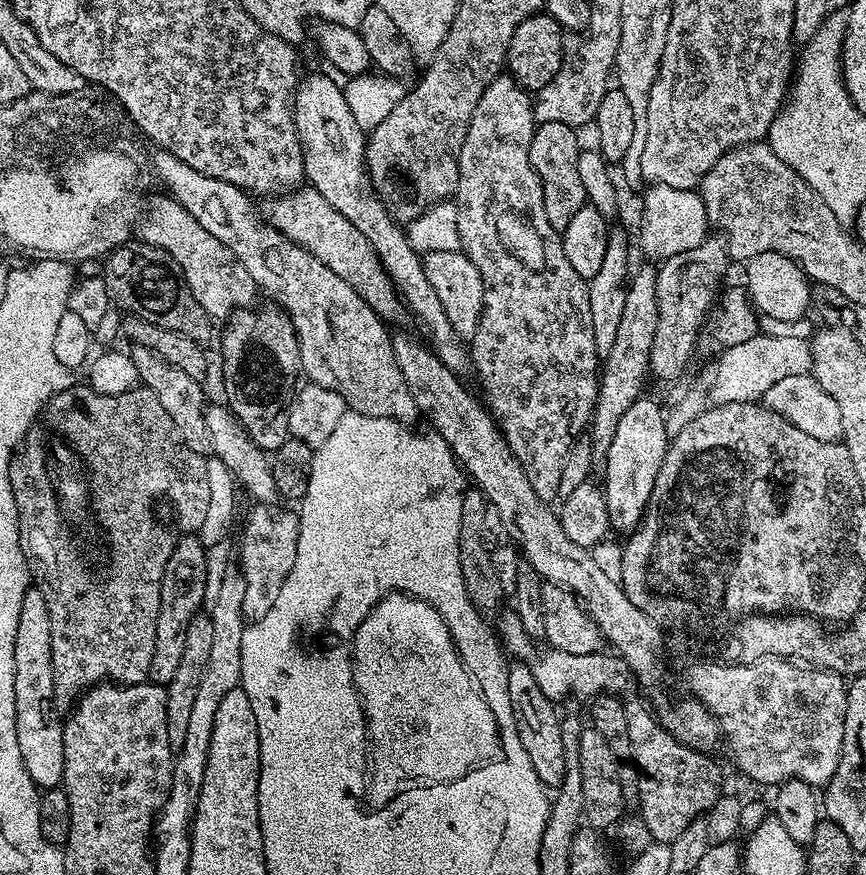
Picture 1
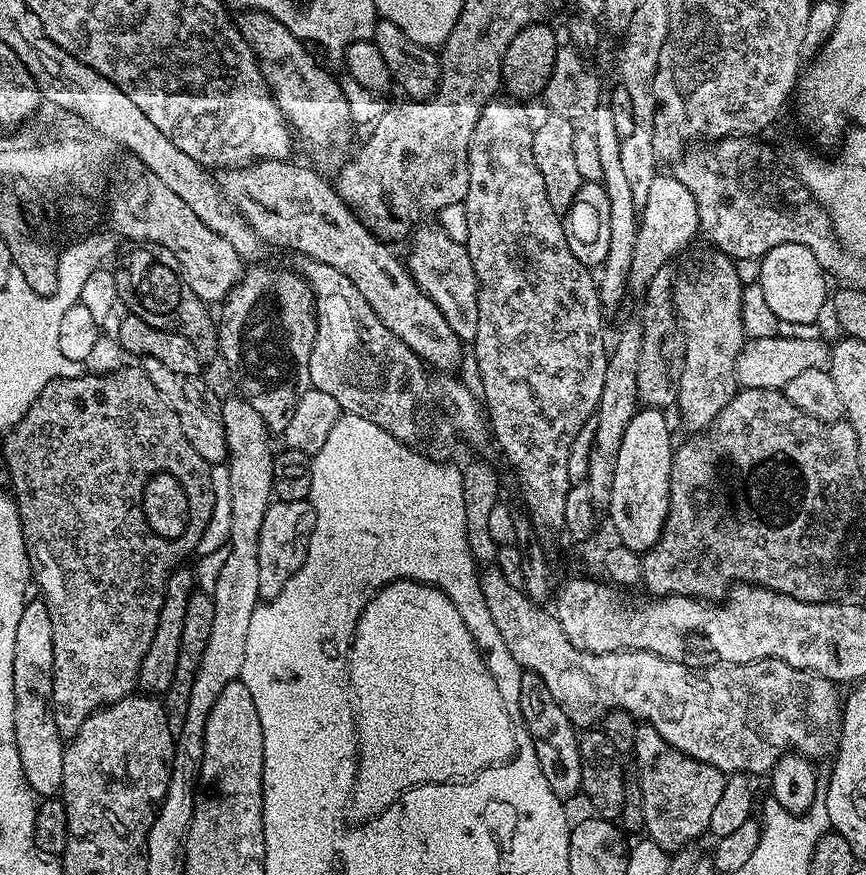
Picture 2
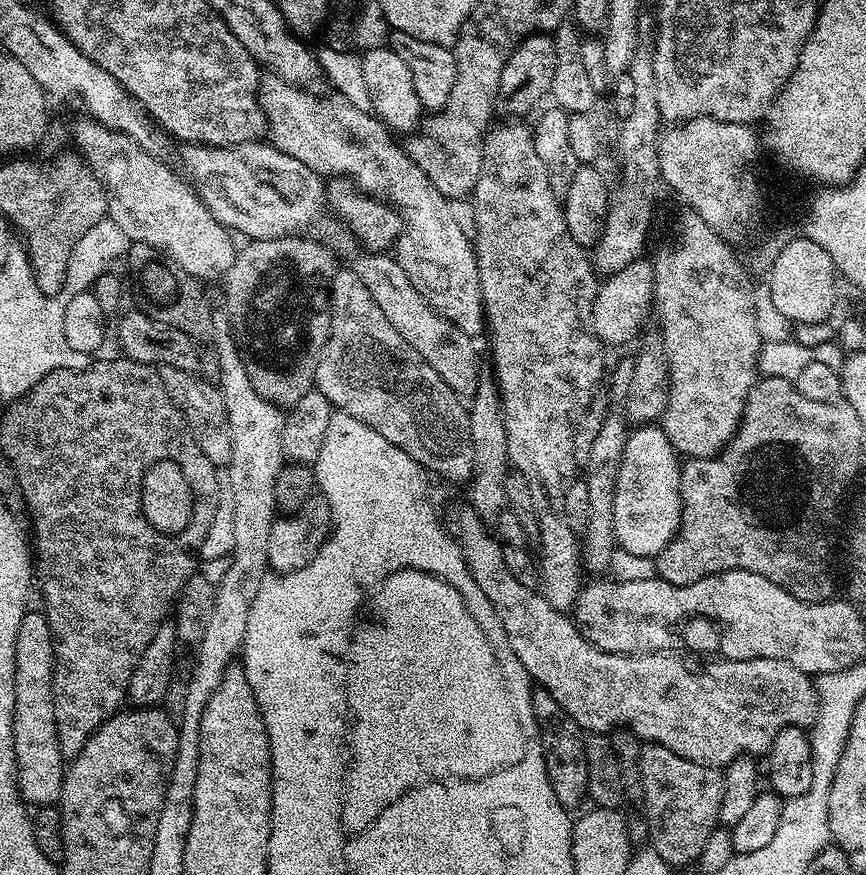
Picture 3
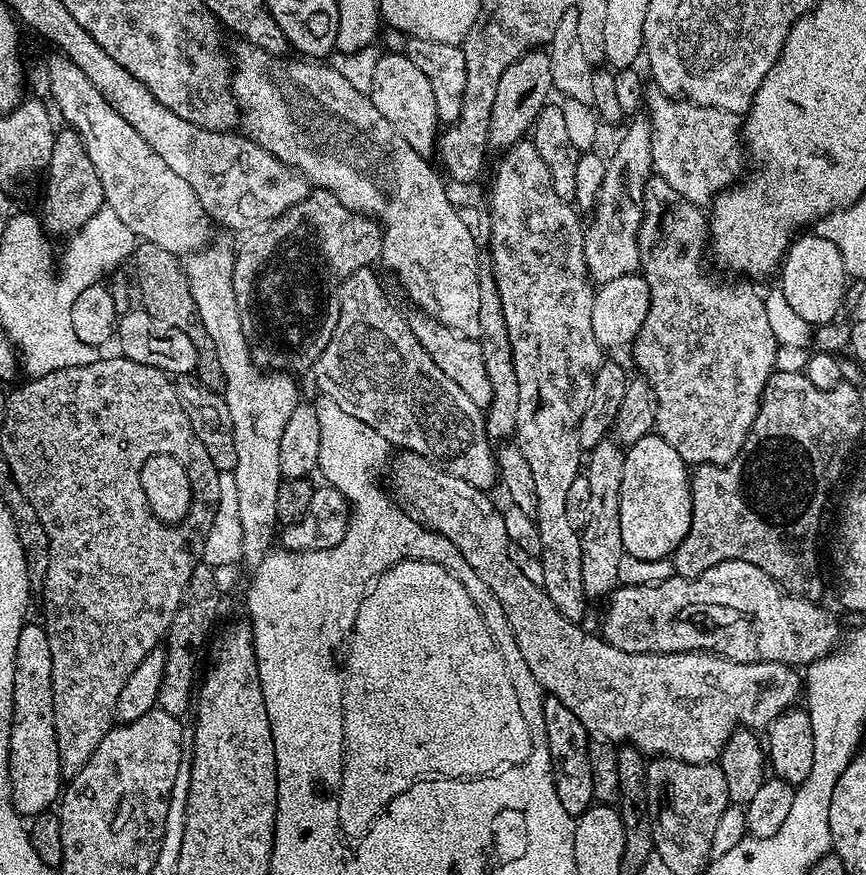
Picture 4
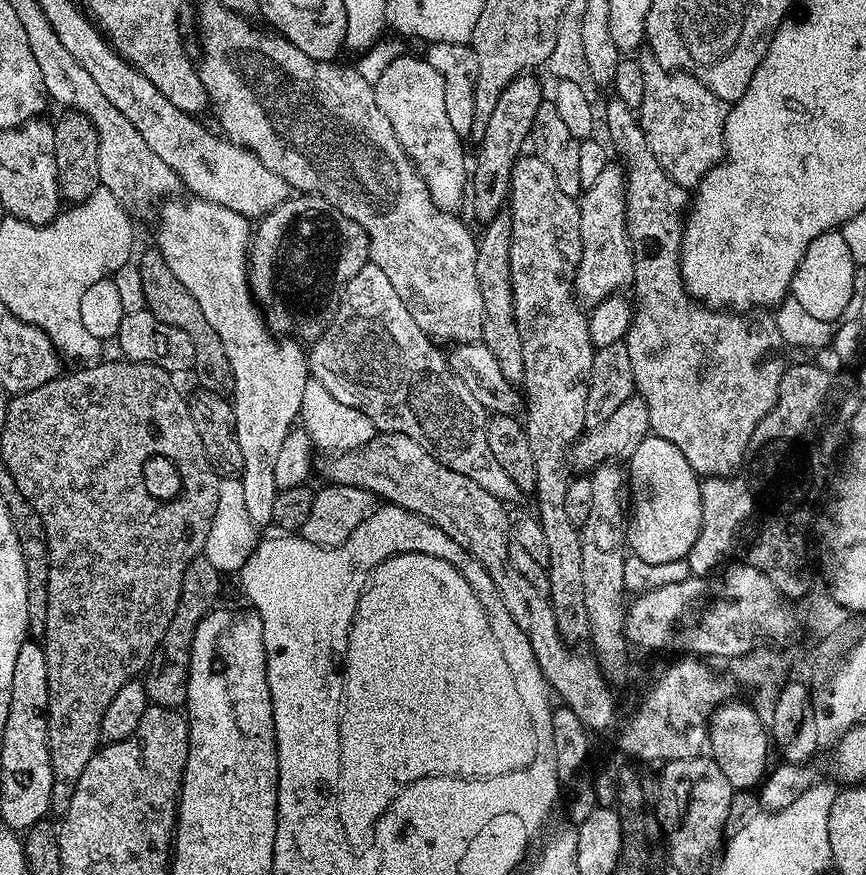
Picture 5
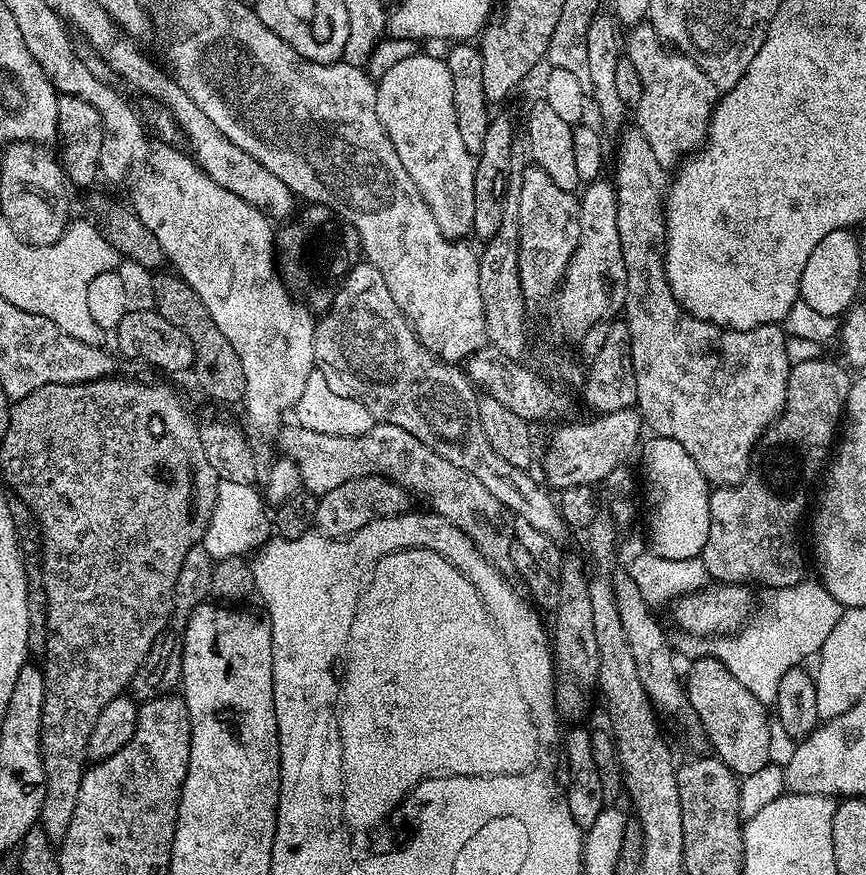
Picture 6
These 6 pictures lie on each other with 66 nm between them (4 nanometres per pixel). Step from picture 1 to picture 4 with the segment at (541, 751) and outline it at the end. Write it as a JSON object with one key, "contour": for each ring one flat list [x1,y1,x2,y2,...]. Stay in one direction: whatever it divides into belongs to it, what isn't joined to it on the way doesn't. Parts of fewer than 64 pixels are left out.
{"contour":[[545,695,544,698,544,737,550,750,552,763,552,777,554,790,558,794,558,802,566,809,566,814,578,818,587,808,592,807,594,801,594,781,590,779,590,754,588,742,590,734,582,722,558,698]]}

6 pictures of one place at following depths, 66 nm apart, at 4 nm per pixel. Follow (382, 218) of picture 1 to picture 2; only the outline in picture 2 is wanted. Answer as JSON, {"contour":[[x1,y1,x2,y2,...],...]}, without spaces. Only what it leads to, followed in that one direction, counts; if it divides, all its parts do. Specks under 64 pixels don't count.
{"contour":[[244,10,235,17,235,22,238,30,252,48,252,53,256,55,256,60,264,75,264,81,272,89,272,94,275,96,282,114,287,118,299,147,301,144,308,151,309,158,307,157,307,159,310,161,311,167,321,174,338,173,341,168,345,167,346,161,349,159,348,143,352,140,352,128,354,129,350,106,346,106,346,94,341,81,339,79,336,81,308,53,309,45,305,41,294,38,294,34,290,34,290,30,286,30,286,26,282,26,282,22,278,22,278,18,270,18,270,14]]}

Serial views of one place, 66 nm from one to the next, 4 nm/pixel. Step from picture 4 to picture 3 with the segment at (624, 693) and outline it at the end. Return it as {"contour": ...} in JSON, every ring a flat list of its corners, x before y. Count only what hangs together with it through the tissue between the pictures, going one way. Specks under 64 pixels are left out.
{"contour":[[471,506,456,508,452,512,450,531,464,549,464,561,478,586,490,598,498,618,502,618,502,630,518,654,518,662,526,666,529,677,539,687,550,690,574,718,581,730,588,734,608,734,613,728,629,728,641,741,666,746,682,758,690,758,711,768,723,769,736,757,763,757,774,738,784,728,811,729,818,714,818,698,813,677,790,666,790,662,778,658,754,658,753,660,725,660,715,658,709,664,687,664,672,652,645,652,623,656,621,652,604,652,587,640,576,627,571,615,559,612,536,588,527,588,510,574,504,557,504,544,495,535,488,536,489,525,480,519]]}

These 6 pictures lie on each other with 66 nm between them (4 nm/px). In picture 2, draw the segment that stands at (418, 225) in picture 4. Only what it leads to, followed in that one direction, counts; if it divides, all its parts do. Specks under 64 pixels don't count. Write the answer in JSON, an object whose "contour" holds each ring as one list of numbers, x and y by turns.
{"contour":[[439,226,419,228,411,233,412,253,406,256,406,267,416,279,416,285,430,297,434,306,438,306,438,310,442,310,446,322,450,322,450,330,454,330,454,334,458,334,462,341,475,341,478,334,480,287,467,247,454,242,454,238,447,236]]}

